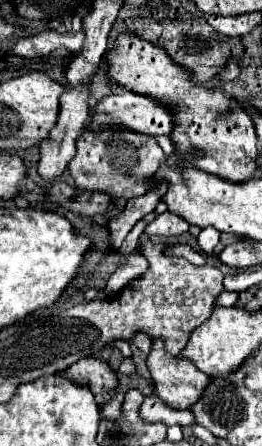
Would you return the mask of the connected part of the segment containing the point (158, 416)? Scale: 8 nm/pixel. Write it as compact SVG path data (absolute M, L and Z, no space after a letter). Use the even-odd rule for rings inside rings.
M150 395L144 399L144 403L138 409L138 415L144 423L164 423L166 427L178 425L178 427L188 427L192 429L196 425L194 413L188 411L172 411L168 405L164 405L158 397Z

